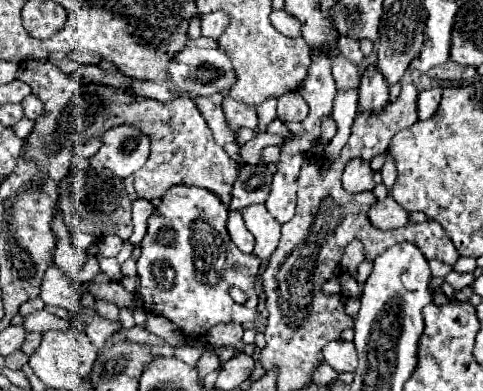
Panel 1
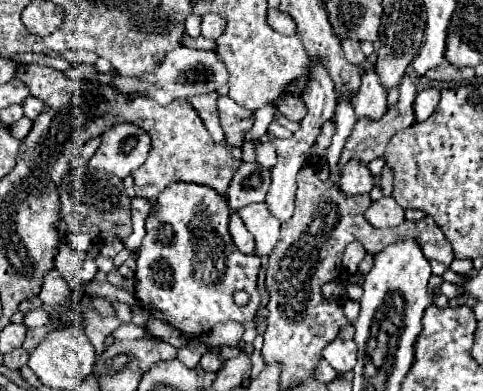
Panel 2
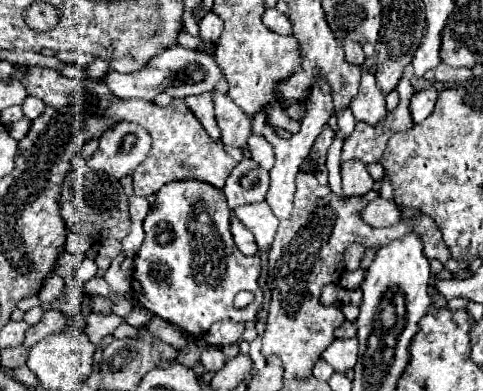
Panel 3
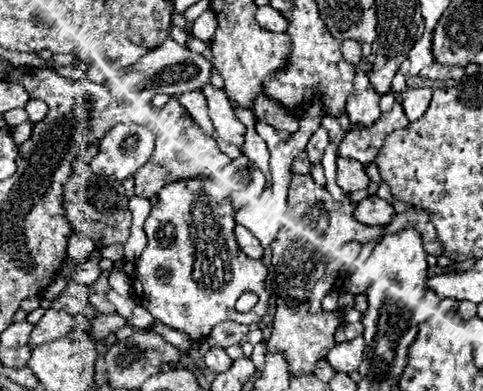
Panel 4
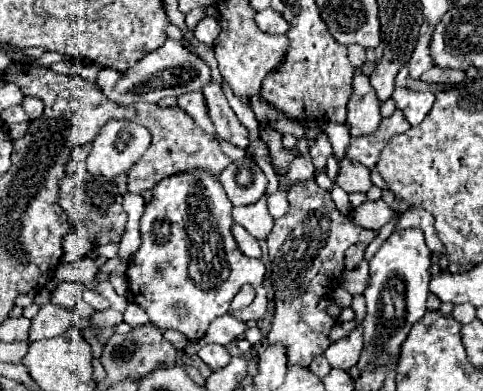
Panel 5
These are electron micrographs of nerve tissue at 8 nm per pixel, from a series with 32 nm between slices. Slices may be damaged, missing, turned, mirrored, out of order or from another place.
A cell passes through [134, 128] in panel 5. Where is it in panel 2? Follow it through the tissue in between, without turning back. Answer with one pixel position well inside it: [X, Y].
[124, 149]

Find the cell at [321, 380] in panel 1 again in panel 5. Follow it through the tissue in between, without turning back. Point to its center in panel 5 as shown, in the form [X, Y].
[320, 367]

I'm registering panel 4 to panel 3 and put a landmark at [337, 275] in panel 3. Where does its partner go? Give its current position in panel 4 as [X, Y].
[341, 277]

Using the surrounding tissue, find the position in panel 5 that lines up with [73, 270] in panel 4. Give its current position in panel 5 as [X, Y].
[70, 267]

